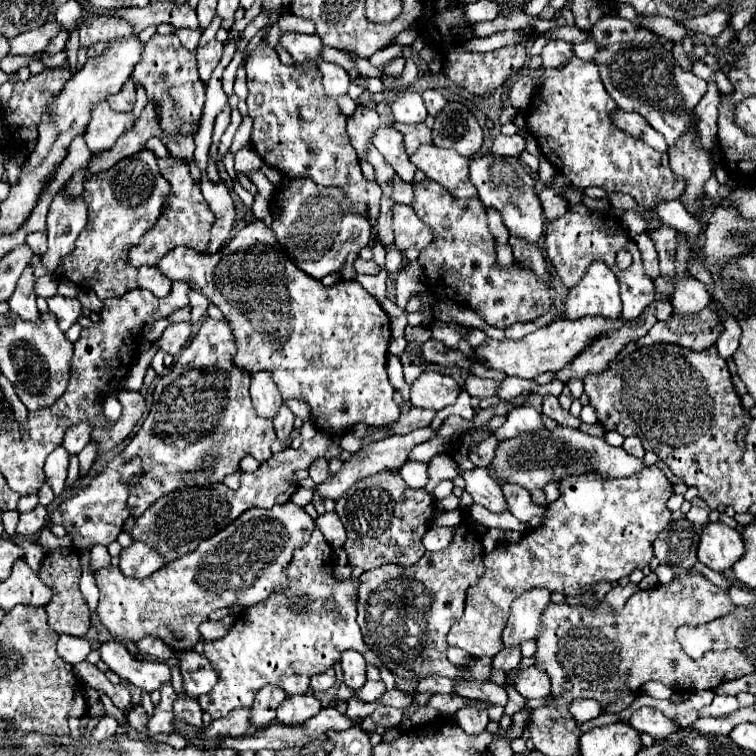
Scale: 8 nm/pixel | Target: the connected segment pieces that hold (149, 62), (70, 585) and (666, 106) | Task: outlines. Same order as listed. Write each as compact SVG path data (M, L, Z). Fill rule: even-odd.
M155 34L143 48L139 64L135 64L133 78L143 84L149 100L159 104L159 120L163 132L193 134L205 104L205 84L197 72L195 54L185 50L175 34Z
M55 548L51 552L45 554L41 570L39 570L39 578L51 588L53 598L51 604L47 604L45 612L49 616L49 626L51 630L55 630L57 634L69 634L69 636L85 636L91 622L89 622L89 608L85 598L79 592L79 580L81 580L81 560L79 560L79 552L75 552L75 548Z
M631 42L611 44L597 50L593 62L599 66L605 90L625 112L641 114L657 132L661 132L667 144L675 140L689 128L691 112L707 90L707 82L697 78L693 72L683 70L671 52L661 44L653 46L633 46Z

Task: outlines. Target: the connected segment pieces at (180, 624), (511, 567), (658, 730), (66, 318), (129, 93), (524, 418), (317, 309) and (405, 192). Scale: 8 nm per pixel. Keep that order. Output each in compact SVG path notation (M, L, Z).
M289 500L269 510L249 508L211 540L199 544L195 552L169 562L143 580L123 576L117 566L101 568L95 572L95 584L101 594L97 616L115 638L137 642L143 636L159 636L173 650L191 650L201 636L199 624L213 610L235 602L253 606L267 600L273 590L283 590L287 586L287 564L295 548L307 544L313 528L315 520Z
M657 466L644 467L641 472L627 478L603 479L594 472L579 474L575 480L559 482L561 496L547 506L545 520L529 530L521 542L499 544L491 554L483 556L485 572L467 590L465 614L457 620L449 634L447 644L463 648L473 658L495 656L501 648L501 632L507 624L511 602L523 594L527 588L547 588L549 592L561 592L565 596L577 596L585 586L595 586L597 582L617 582L629 576L635 568L645 568L653 558L653 540L657 534L673 522L673 512L667 510L665 502L673 494L673 484Z
M649 706L639 708L639 710L629 718L629 726L633 726L637 732L651 734L655 740L657 740L657 738L667 738L671 732L677 730L677 724L675 724L671 718L663 716L661 710L649 708Z
M53 296L53 298L47 298L47 304L49 304L49 310L57 316L57 324L63 332L69 330L69 326L73 326L81 316L81 304L77 298Z
M127 80L121 88L121 92L117 92L115 96L109 96L107 102L111 104L113 110L117 112L131 112L133 104L135 104L135 86L131 80Z
M519 406L507 414L503 426L499 426L495 430L495 438L497 440L515 438L515 436L519 436L523 432L531 432L539 426L543 426L539 412L535 408L529 408L529 406Z
M261 220L241 228L215 254L195 252L193 248L175 248L163 256L157 268L167 278L185 282L191 290L205 294L231 326L237 344L235 364L249 374L267 370L283 400L301 398L307 402L313 426L329 438L343 436L337 432L351 430L357 424L381 428L399 420L399 406L393 400L393 386L385 370L385 350L391 342L389 318L379 302L367 294L357 280L341 280L333 286L323 286L289 260L273 230Z
M395 174L391 186L393 186L393 192L391 192L393 202L397 202L397 204L411 204L411 200L413 200L413 184L407 184L407 182L399 180L399 176Z

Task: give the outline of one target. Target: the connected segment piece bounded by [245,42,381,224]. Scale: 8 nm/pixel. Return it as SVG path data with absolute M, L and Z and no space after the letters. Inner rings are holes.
M261 42L251 52L251 56L247 58L245 70L247 70L247 88L251 88L251 96L247 96L249 116L255 116L251 140L253 140L257 154L263 158L263 162L281 170L289 178L307 176L307 178L315 180L315 184L319 184L319 186L343 188L343 192L347 192L347 196L351 200L351 210L359 212L361 216L367 216L367 220L371 220L371 224L375 224L375 220L379 216L381 188L379 188L379 184L375 184L375 180L365 180L365 176L361 174L359 158L357 158L357 154L349 142L347 130L345 130L347 118L339 110L337 102L327 98L323 84L321 84L319 70L303 70L301 68L301 74L299 74L297 66L281 64L277 52L273 48L269 48L265 42ZM257 94L263 96L263 104L255 102Z

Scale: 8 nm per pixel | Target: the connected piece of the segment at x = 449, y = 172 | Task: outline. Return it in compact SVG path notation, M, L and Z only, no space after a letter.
M421 144L421 148L411 156L411 162L425 172L427 178L447 188L457 198L477 196L475 186L469 180L467 164L469 158L459 156L451 148L437 148L433 144Z

